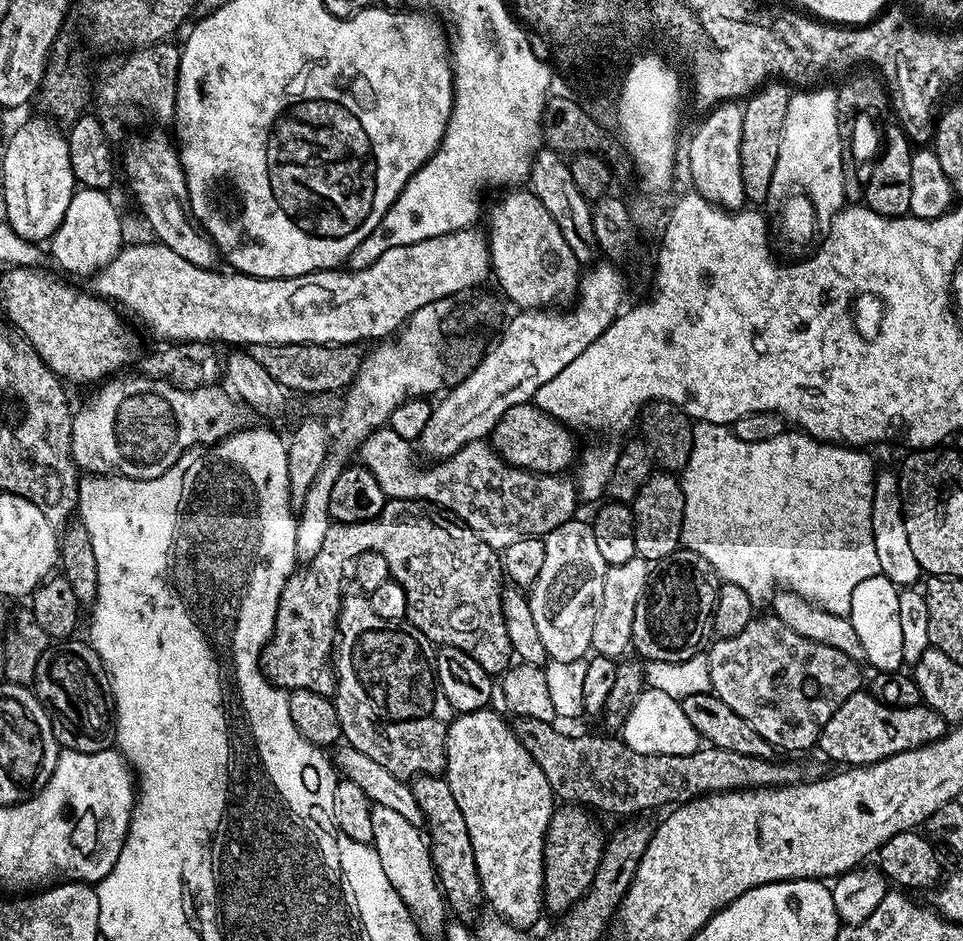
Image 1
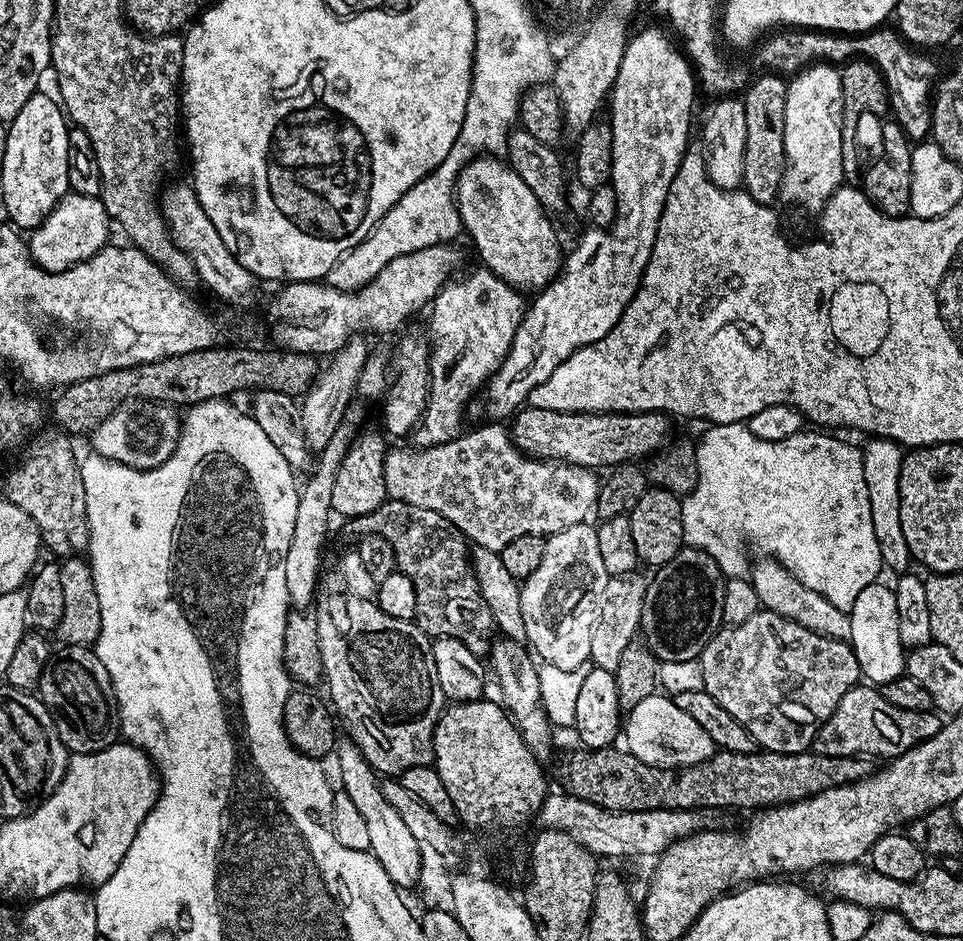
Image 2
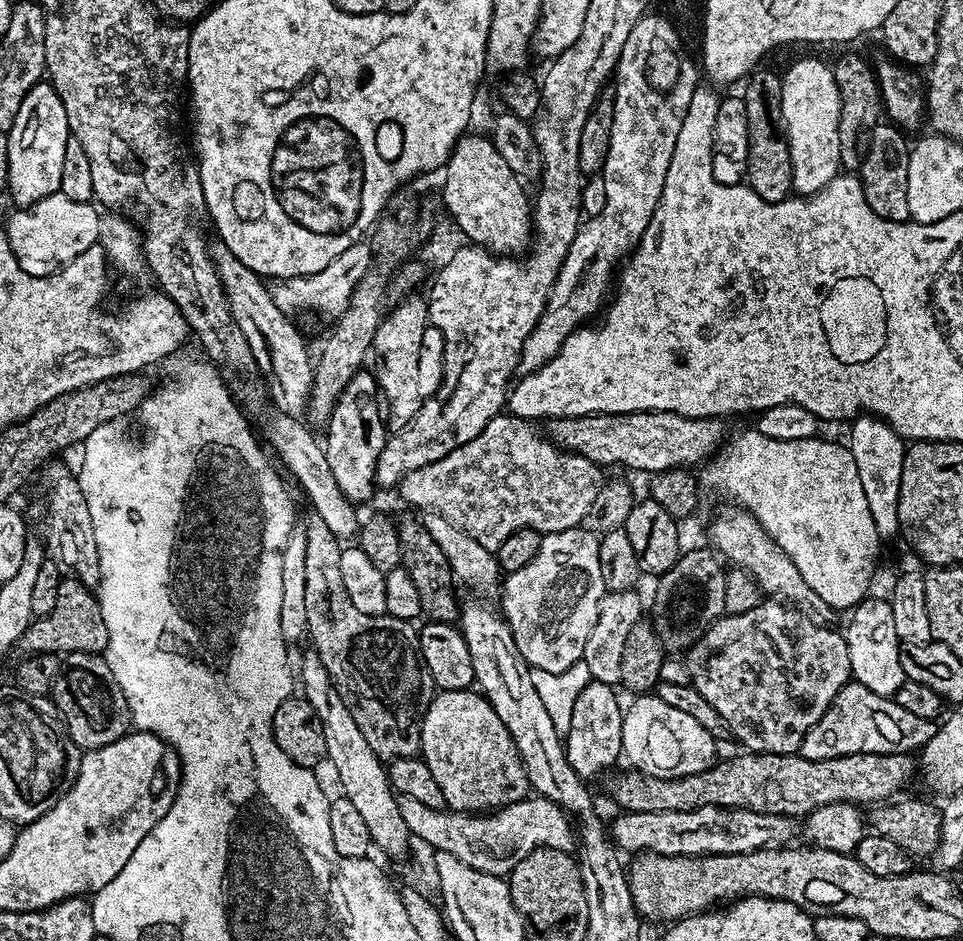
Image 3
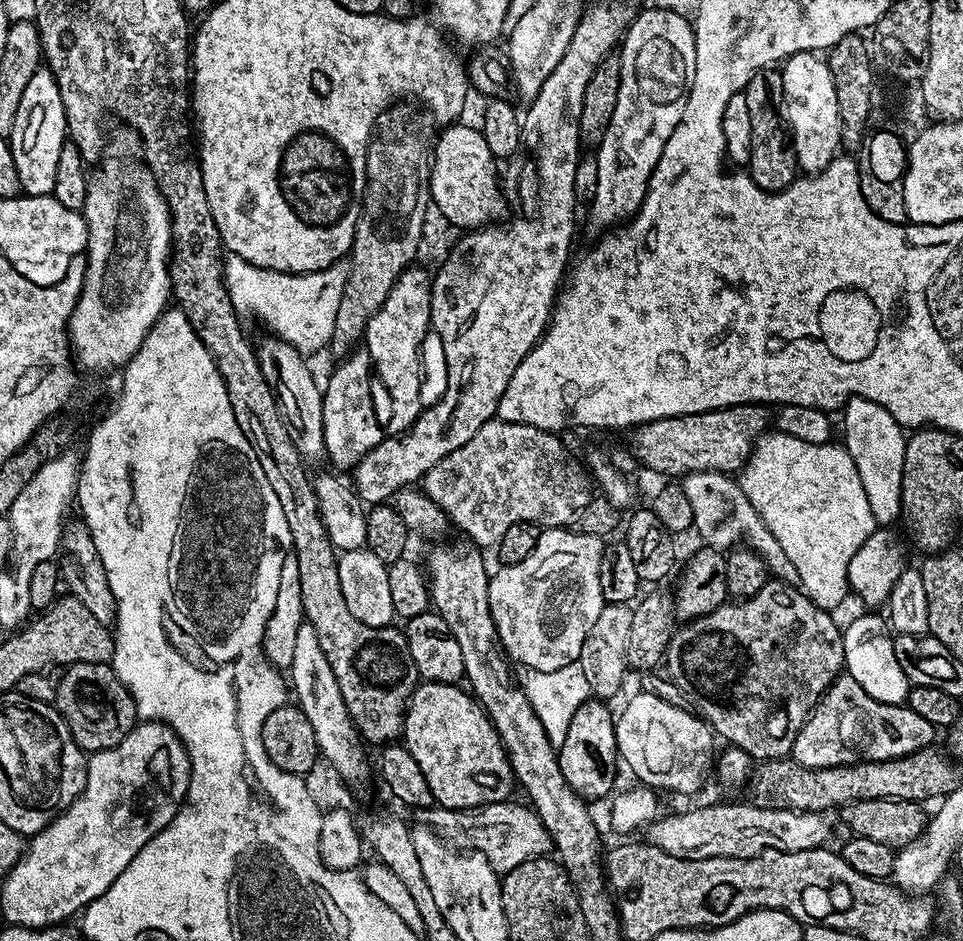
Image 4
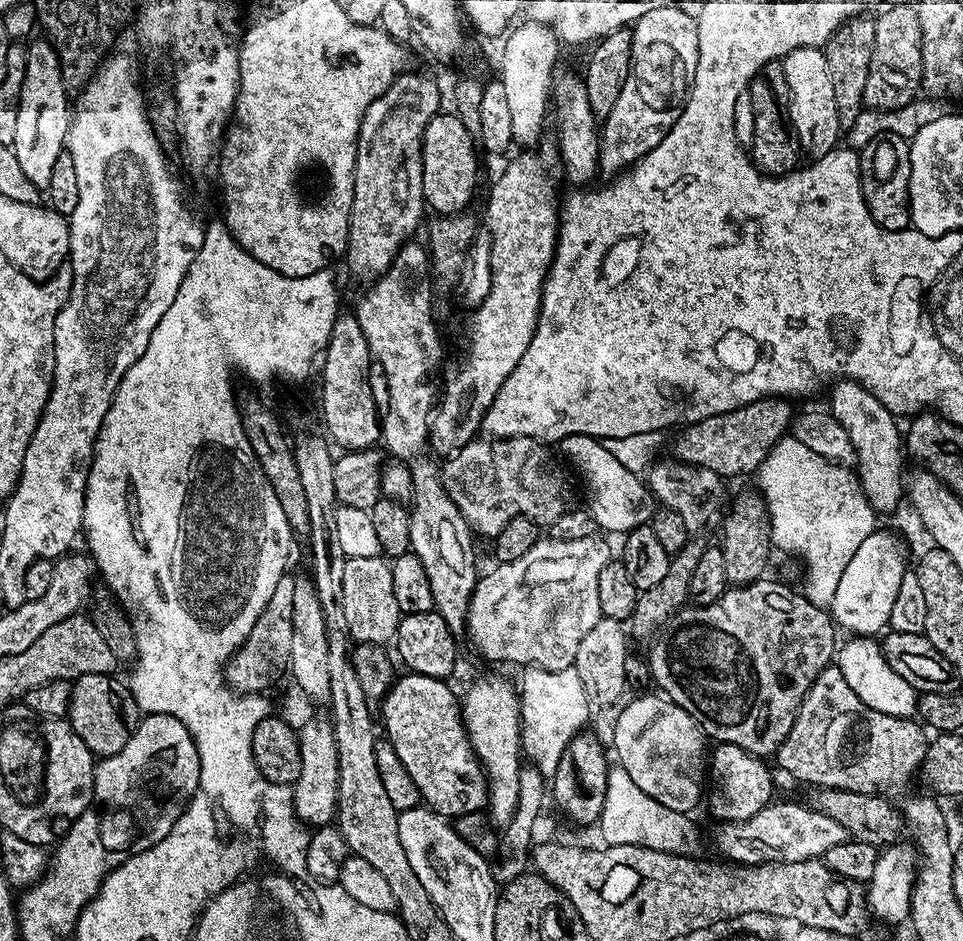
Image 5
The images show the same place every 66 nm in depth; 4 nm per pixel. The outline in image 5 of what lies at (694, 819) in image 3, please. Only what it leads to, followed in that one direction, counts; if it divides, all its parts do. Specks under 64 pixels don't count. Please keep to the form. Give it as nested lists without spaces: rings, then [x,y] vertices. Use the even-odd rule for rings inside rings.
[[[767,804],[758,814],[745,820],[729,820],[719,825],[716,848],[723,859],[737,864],[781,864],[822,858],[826,850],[849,840],[848,831],[834,818],[800,804]]]

